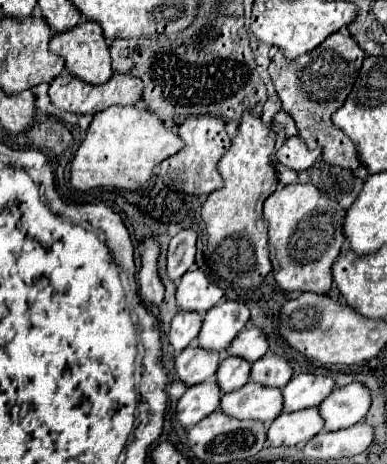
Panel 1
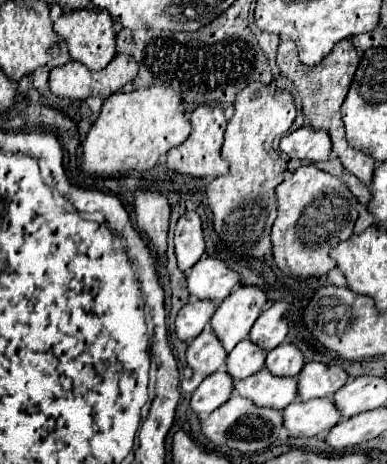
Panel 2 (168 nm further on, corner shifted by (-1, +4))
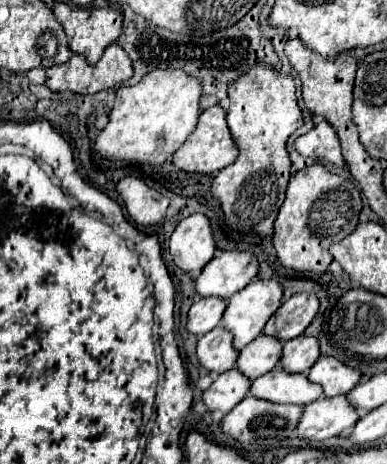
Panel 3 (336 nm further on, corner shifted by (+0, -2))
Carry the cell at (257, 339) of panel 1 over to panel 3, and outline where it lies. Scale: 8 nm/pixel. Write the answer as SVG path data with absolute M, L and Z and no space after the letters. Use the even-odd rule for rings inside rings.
M295 293L283 301L277 313L269 319L263 333L275 335L283 341L303 335L319 311L319 299L315 293Z

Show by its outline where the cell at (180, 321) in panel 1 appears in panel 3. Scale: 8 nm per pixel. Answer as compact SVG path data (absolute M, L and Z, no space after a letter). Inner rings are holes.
M205 297L197 299L189 309L187 331L197 337L209 333L213 327L219 325L225 307L227 307L225 299L205 299Z

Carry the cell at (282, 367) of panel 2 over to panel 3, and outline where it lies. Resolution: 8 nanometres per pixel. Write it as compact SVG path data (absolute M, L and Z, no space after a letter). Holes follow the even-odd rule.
M301 335L285 343L281 365L289 373L305 373L319 359L319 355L319 339L313 335Z

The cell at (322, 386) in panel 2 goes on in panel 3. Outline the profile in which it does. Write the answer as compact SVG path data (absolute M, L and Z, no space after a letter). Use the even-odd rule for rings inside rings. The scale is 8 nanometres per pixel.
M319 357L317 363L309 369L309 381L323 387L325 397L347 395L361 379L361 371L347 367L335 357Z

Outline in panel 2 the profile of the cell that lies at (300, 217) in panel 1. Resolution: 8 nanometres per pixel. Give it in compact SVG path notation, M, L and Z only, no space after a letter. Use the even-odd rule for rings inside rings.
M302 165L288 179L276 187L278 217L272 227L274 261L286 277L322 277L336 263L328 257L330 249L352 237L354 221L358 219L358 199L344 187L344 183L328 175L316 165Z

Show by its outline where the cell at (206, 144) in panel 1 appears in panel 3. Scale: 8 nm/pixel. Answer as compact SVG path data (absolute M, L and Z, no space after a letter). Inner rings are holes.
M215 105L201 113L197 127L189 135L189 139L179 147L179 151L173 155L173 165L177 165L183 171L191 171L191 173L215 173L227 167L229 163L233 163L237 159L237 153L239 153L237 145L227 127L225 109Z

